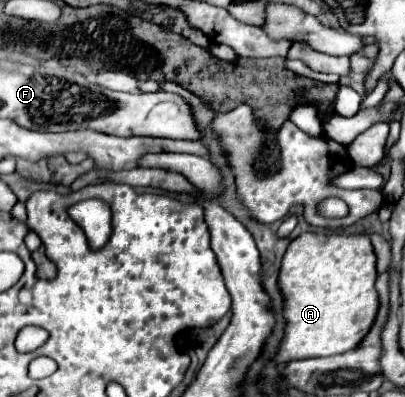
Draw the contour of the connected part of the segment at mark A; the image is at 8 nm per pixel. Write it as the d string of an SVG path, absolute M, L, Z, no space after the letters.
M308 231L296 237L284 253L278 279L286 299L288 325L276 363L326 357L358 347L380 307L376 277L376 253L366 233Z

